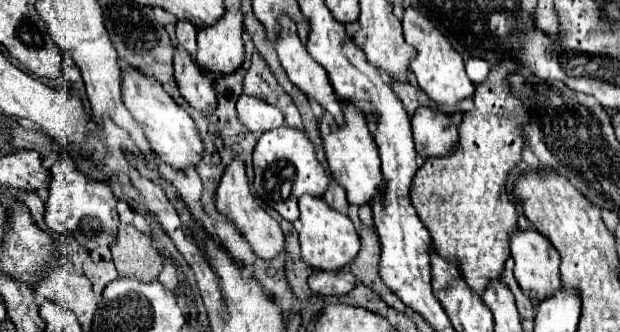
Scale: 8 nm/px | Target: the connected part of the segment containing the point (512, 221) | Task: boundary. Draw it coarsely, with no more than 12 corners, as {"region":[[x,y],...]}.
{"region":[[506,60],[474,92],[460,146],[410,200],[436,254],[482,296],[510,256],[506,194],[528,110]]}

